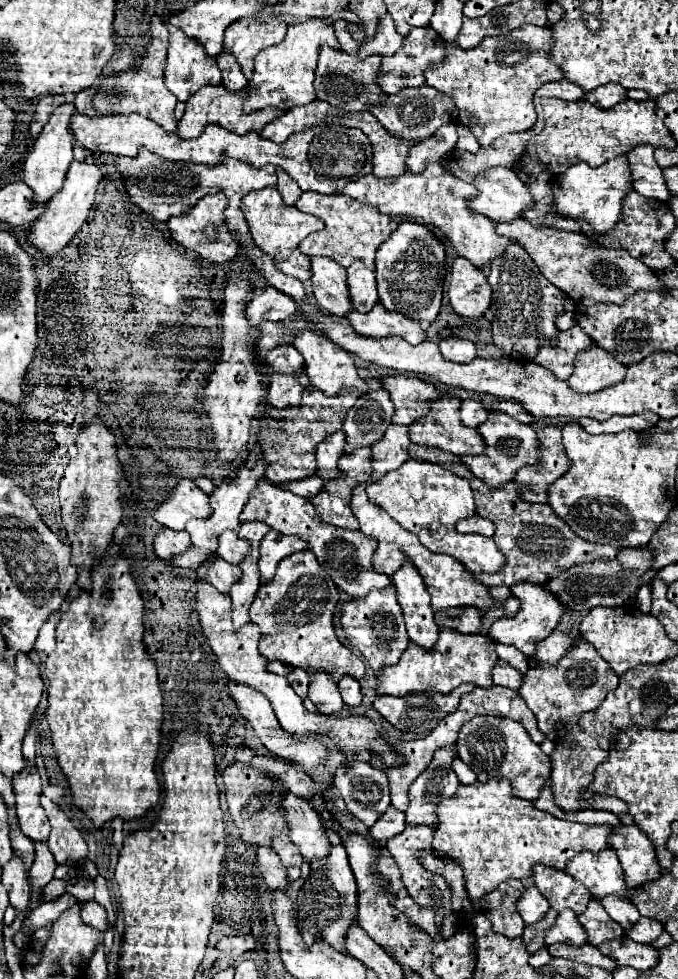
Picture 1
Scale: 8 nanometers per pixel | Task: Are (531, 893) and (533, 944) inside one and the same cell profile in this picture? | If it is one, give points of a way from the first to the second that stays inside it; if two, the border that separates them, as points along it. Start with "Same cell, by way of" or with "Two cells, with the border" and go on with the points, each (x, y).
Two cells, with the border (526, 925), (533, 925), (539, 922), (539, 920), (543, 920), (544, 915), (547, 915), (547, 912), (550, 910), (550, 908)

